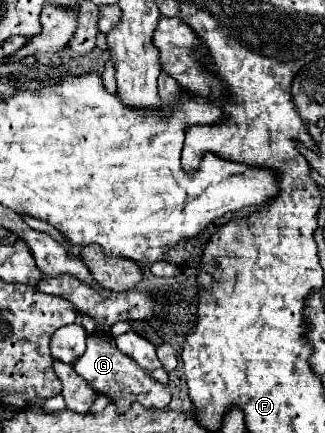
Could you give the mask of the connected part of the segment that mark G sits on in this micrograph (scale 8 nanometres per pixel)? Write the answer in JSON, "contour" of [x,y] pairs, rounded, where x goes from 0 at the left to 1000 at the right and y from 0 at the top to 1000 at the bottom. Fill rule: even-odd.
{"contour":[[[289,767],[265,781],[265,813],[234,831],[228,855],[271,882],[271,891],[283,891],[283,901],[295,901],[295,910],[332,915],[357,938],[382,938],[388,928],[425,928],[462,947],[498,947],[523,933],[517,891],[480,882],[462,864],[431,855],[431,845],[406,836],[406,827],[382,822],[357,804],[351,781],[320,767]]]}

